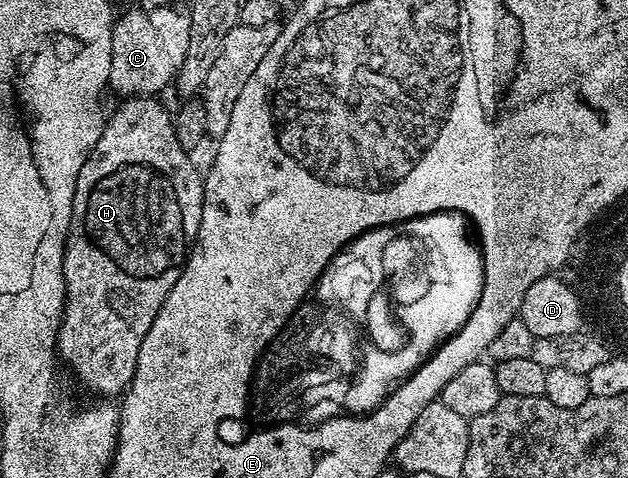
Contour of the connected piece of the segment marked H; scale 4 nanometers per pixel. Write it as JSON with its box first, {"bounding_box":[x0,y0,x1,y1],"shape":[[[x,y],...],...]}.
{"bounding_box":[57,96,205,396],"shape":[[[129,96],[114,114],[110,113],[105,120],[105,127],[95,144],[95,148],[87,156],[83,168],[75,184],[73,197],[73,215],[69,225],[69,235],[65,237],[65,255],[63,256],[63,276],[65,277],[65,311],[61,317],[61,327],[57,333],[57,353],[60,361],[65,362],[73,369],[73,374],[89,390],[101,394],[97,396],[113,396],[109,394],[124,395],[129,388],[129,381],[135,376],[135,364],[139,360],[139,348],[143,344],[143,336],[147,336],[147,328],[155,320],[167,292],[179,280],[199,232],[201,213],[205,203],[205,184],[202,171],[197,171],[197,166],[192,162],[190,151],[179,144],[177,133],[173,127],[173,118],[157,103],[153,96]]]}

